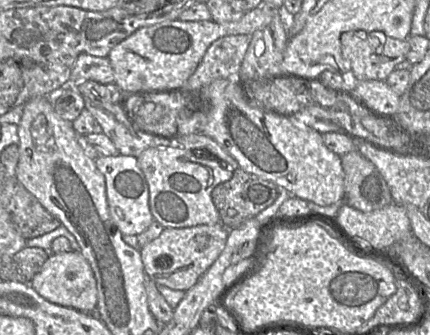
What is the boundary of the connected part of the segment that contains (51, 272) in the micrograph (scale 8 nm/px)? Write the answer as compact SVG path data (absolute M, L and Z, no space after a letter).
M80 251L51 253L29 284L49 302L85 313L95 312L97 284L89 263Z

